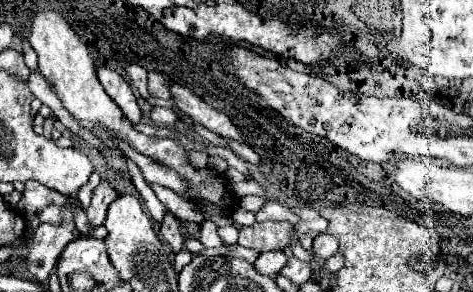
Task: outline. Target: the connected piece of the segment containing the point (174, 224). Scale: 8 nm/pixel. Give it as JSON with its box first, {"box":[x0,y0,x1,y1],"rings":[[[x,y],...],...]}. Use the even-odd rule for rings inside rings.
{"box":[161,213,183,253],"rings":[[[165,213],[163,223],[161,223],[161,233],[165,241],[169,243],[173,253],[179,253],[183,249],[183,237],[181,237],[181,221],[173,213]]]}

